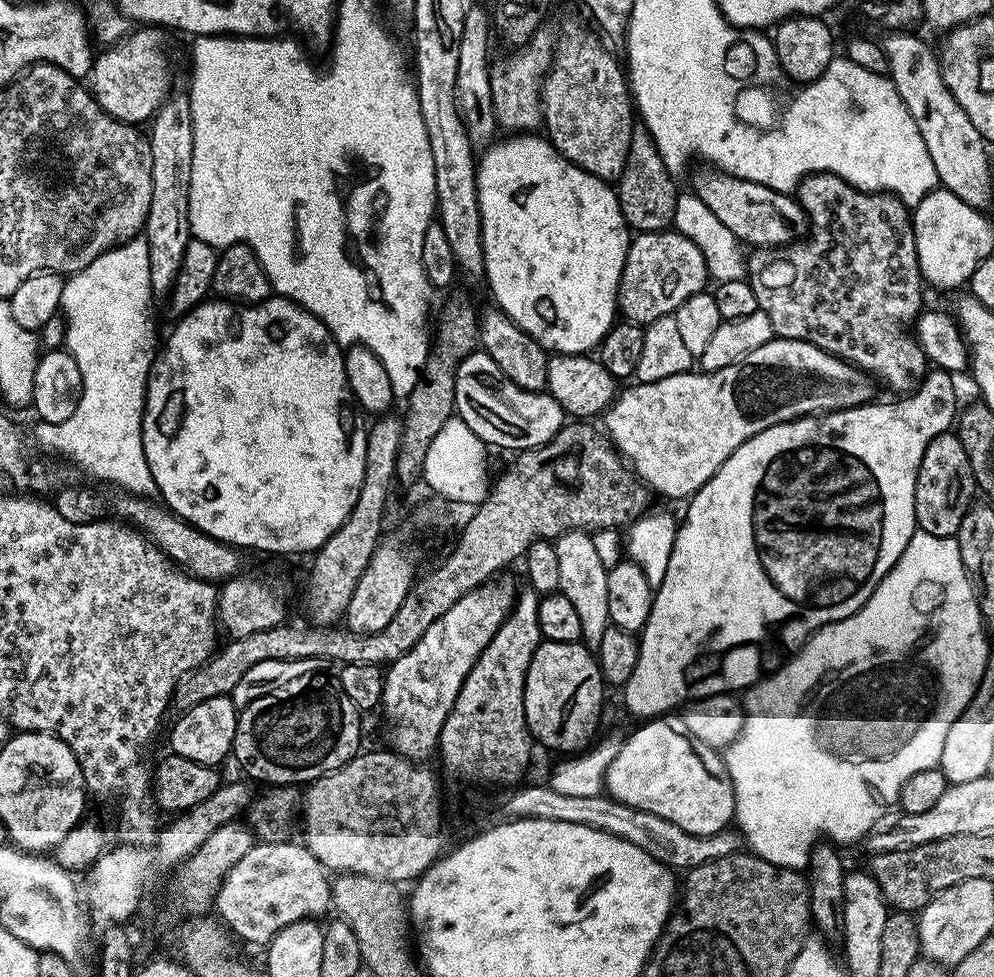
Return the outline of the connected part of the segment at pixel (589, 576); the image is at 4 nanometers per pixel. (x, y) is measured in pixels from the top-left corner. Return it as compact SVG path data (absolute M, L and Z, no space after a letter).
M587 531L564 532L557 536L554 545L558 556L560 577L559 591L570 598L574 611L582 622L582 634L580 640L589 648L596 649L602 642L602 634L610 626L610 598L606 590L608 570L602 566L597 551L594 550L594 542Z

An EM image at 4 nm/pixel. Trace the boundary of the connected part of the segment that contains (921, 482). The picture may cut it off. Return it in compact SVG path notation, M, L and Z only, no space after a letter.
M952 430L938 434L930 446L926 446L926 454L922 454L922 462L916 471L914 510L917 529L935 536L955 536L977 492L974 470L959 435Z

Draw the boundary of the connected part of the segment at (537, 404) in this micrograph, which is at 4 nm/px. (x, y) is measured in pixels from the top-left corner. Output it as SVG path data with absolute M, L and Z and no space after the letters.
M475 350L457 368L454 378L456 395L455 415L485 444L496 448L509 448L519 454L550 442L564 428L564 407L547 391L522 390L483 350Z

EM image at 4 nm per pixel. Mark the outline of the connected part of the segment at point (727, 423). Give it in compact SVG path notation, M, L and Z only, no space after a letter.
M779 338L758 346L758 350L746 354L744 360L717 372L689 370L658 382L636 382L628 387L632 386L625 392L623 389L604 409L603 431L645 488L655 495L657 492L660 496L669 496L681 502L695 496L700 487L722 467L726 458L730 458L738 446L754 438L754 434L775 424L796 420L799 416L819 416L843 408L856 408L869 403L878 389L877 381L861 368L826 354L826 350L818 350L818 346L810 342Z

